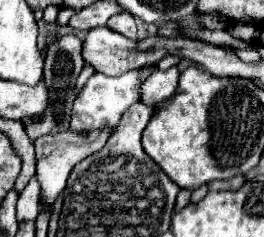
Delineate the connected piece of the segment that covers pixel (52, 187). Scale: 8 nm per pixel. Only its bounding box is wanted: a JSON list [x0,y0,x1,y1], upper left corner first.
[34,130,110,208]

